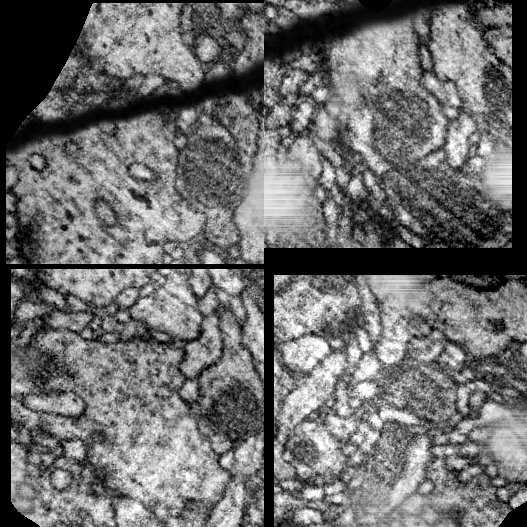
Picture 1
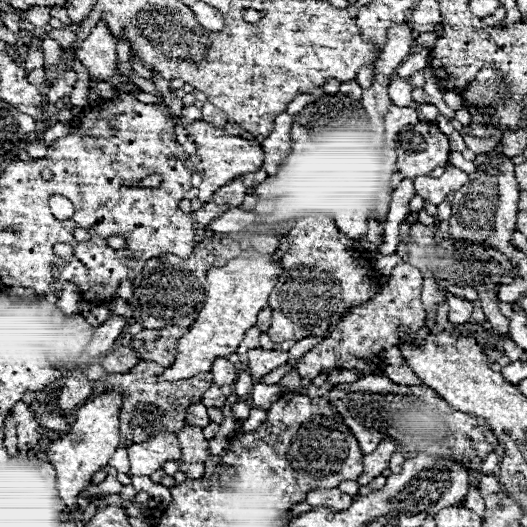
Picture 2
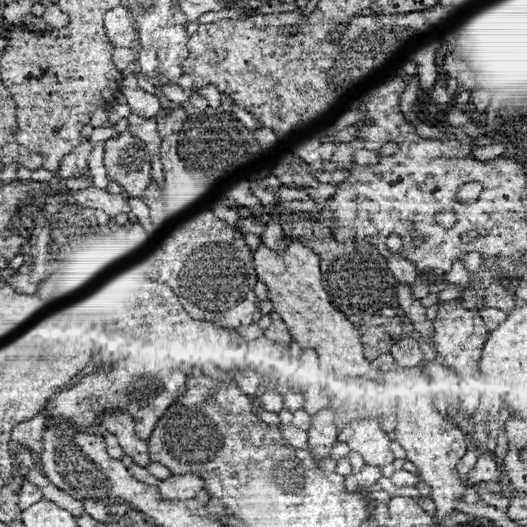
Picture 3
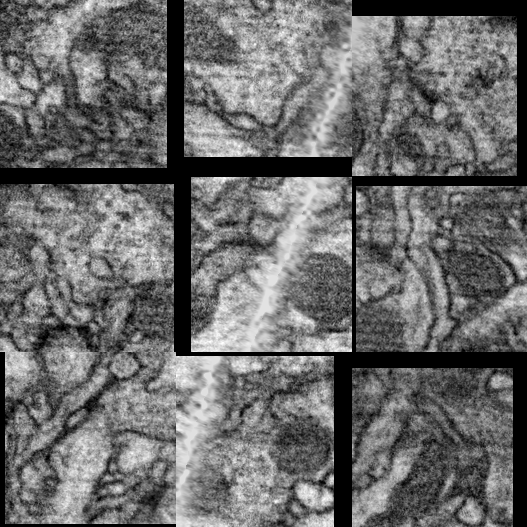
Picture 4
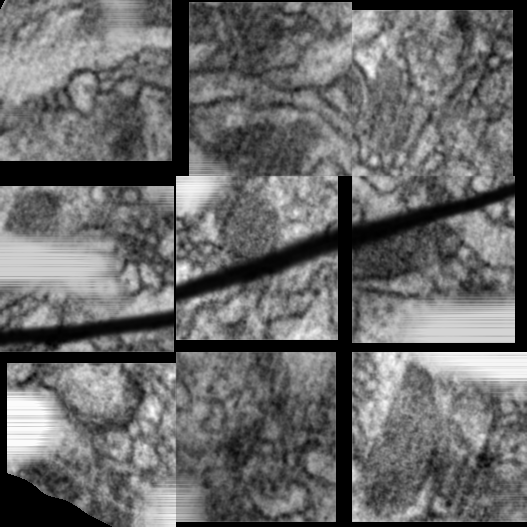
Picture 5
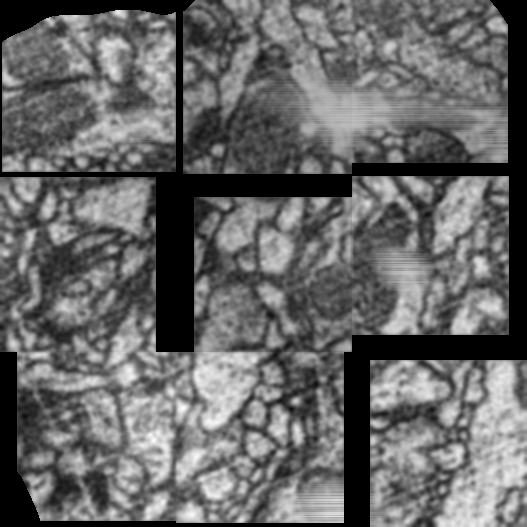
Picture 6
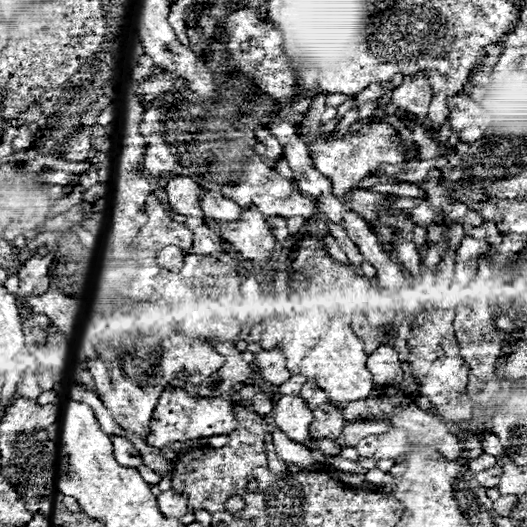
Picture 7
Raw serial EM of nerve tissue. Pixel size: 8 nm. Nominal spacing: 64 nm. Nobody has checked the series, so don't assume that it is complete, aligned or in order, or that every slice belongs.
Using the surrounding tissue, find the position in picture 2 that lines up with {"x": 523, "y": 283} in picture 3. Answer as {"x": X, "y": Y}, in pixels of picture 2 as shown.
{"x": 5, "y": 293}

